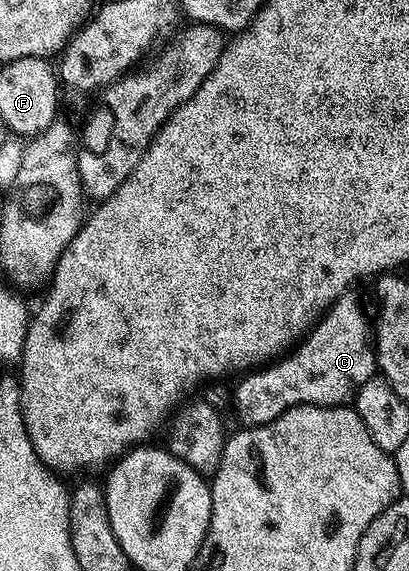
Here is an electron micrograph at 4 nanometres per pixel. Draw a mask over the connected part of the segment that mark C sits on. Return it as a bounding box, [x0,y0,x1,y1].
[234,291,376,425]

